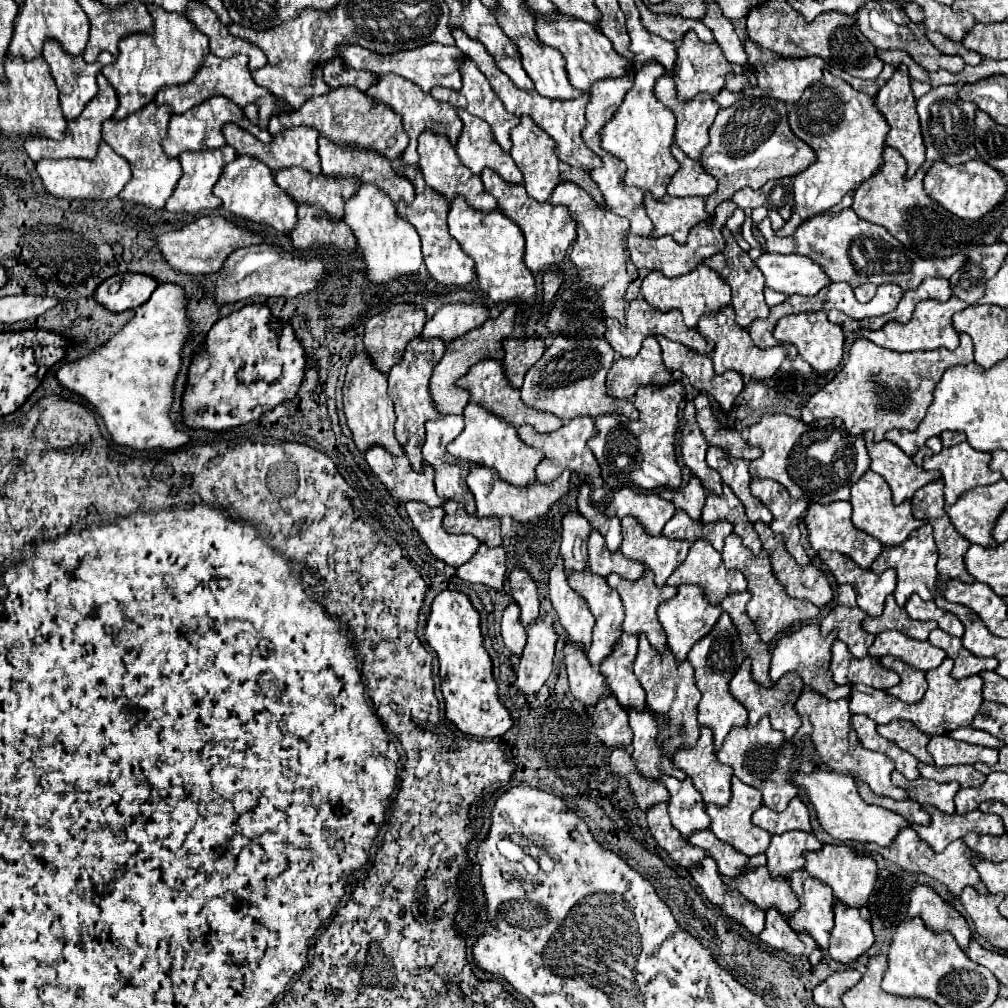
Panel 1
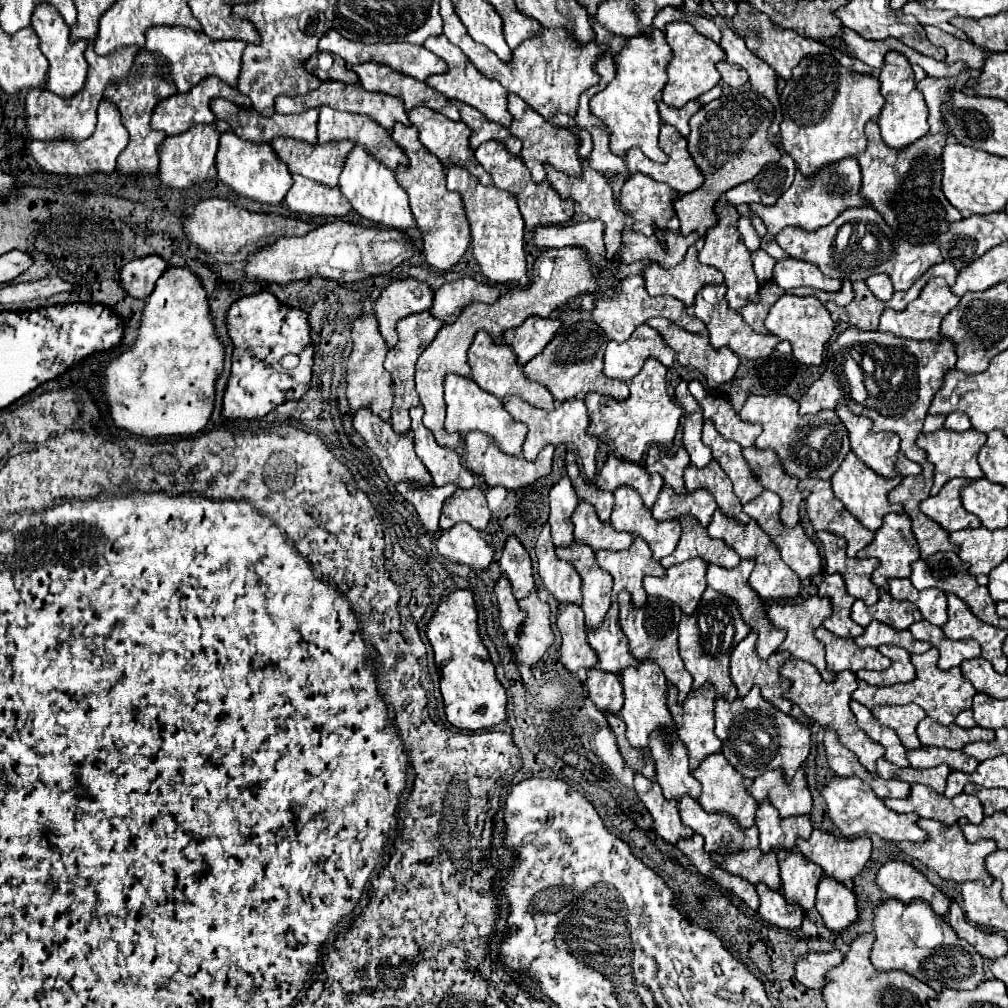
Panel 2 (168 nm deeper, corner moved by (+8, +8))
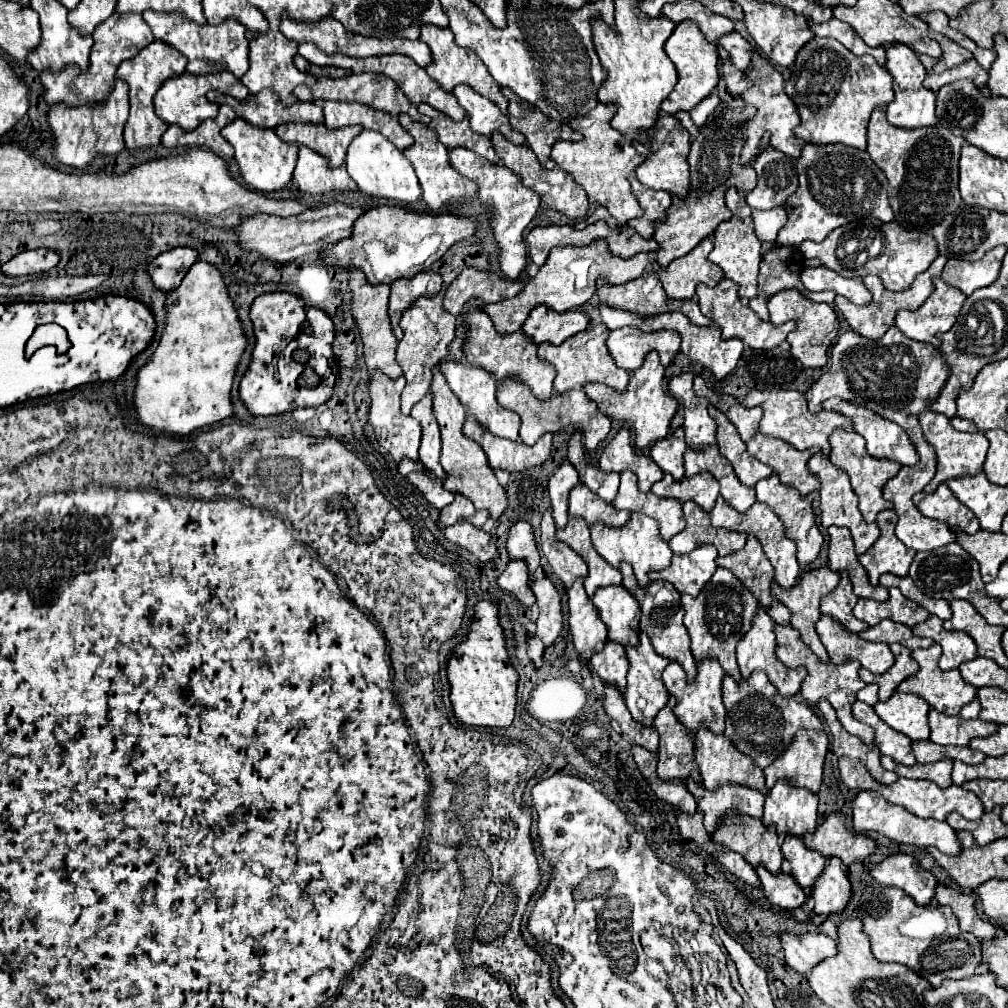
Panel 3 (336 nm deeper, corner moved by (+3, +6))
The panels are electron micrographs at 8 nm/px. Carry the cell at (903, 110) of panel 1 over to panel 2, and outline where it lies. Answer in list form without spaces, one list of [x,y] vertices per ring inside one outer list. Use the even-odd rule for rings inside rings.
[[[889,52],[885,56],[885,66],[881,70],[879,82],[881,82],[881,94],[885,96],[885,106],[879,116],[881,136],[883,136],[885,144],[889,144],[895,150],[901,150],[929,132],[927,104],[925,104],[925,98],[921,96],[921,92],[917,90],[917,84],[913,78],[913,68],[911,68],[909,60],[899,52]]]

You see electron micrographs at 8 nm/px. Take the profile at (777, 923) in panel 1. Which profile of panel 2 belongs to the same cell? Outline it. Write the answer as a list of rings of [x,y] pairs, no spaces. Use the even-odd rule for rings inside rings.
[[[757,884],[755,888],[761,898],[759,916],[765,922],[779,928],[791,928],[791,930],[797,930],[801,926],[803,908],[799,908],[799,904],[789,904],[779,890],[771,890],[767,884]]]

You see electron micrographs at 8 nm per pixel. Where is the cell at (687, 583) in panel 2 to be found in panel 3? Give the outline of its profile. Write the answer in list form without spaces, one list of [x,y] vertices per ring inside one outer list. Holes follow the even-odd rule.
[[[700,546],[686,556],[674,556],[672,564],[666,570],[650,574],[650,580],[666,580],[680,594],[696,598],[716,572],[716,558],[714,546]]]

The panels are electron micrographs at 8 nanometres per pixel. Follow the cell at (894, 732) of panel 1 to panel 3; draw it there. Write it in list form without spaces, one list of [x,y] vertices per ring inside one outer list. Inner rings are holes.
[[[894,694],[886,702],[874,704],[876,714],[894,730],[910,736],[912,742],[928,740],[928,710],[930,706],[914,694]]]

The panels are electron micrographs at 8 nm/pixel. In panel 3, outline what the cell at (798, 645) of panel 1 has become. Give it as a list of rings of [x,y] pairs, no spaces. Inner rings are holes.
[[[824,566],[824,568],[818,568],[818,570],[806,572],[806,574],[802,576],[802,580],[798,582],[798,586],[794,586],[794,588],[790,588],[790,590],[782,590],[780,586],[772,586],[772,596],[774,596],[778,602],[782,602],[784,606],[788,606],[790,612],[792,612],[792,622],[790,622],[792,628],[800,632],[800,640],[802,640],[822,662],[828,662],[828,652],[826,652],[824,644],[820,642],[818,632],[816,632],[814,626],[816,626],[816,620],[820,620],[820,616],[822,616],[822,614],[820,614],[820,600],[822,600],[824,596],[832,594],[832,592],[836,590],[838,582],[840,582],[840,574]]]

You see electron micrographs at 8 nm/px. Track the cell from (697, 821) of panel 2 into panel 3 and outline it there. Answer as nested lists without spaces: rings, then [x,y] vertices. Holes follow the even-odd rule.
[[[686,782],[686,786],[698,802],[698,812],[704,814],[704,826],[710,836],[720,828],[724,814],[732,810],[750,818],[762,818],[764,798],[758,790],[746,790],[744,786],[722,786],[716,792],[708,792],[696,782]]]

